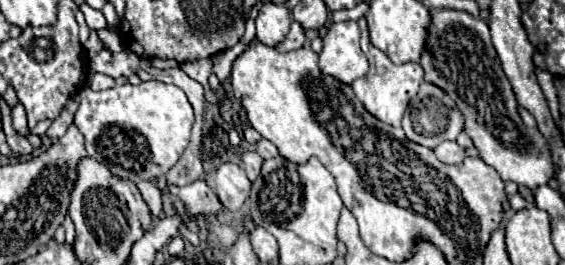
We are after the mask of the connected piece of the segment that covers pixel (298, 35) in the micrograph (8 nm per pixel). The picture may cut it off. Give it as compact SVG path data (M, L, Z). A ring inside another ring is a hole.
M293 22L289 34L285 36L283 42L279 42L279 44L275 46L275 50L279 50L279 52L291 52L291 50L301 48L303 42L305 42L305 32L303 32L303 28L301 28L297 22Z

